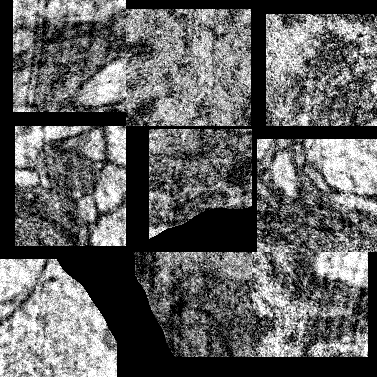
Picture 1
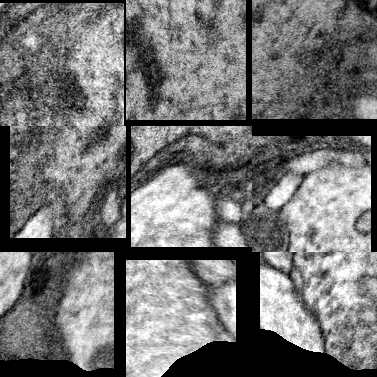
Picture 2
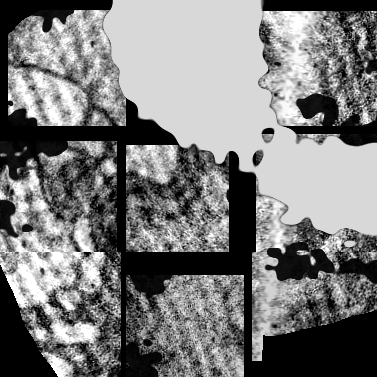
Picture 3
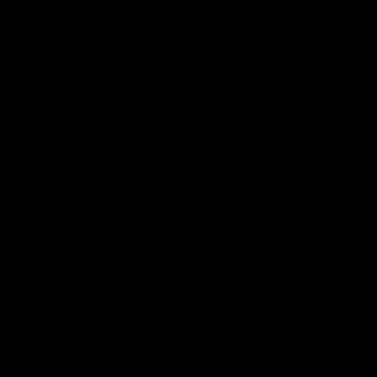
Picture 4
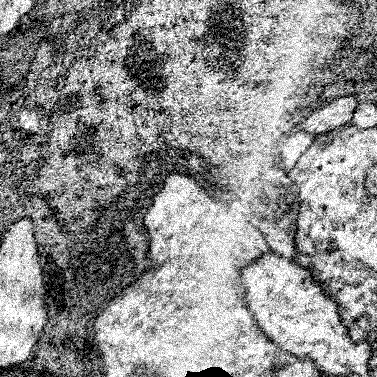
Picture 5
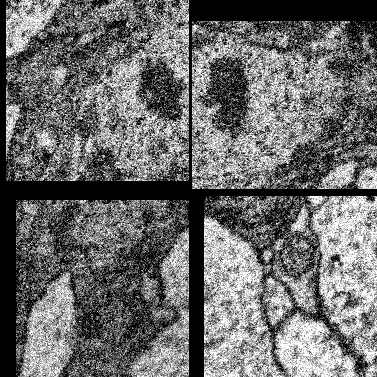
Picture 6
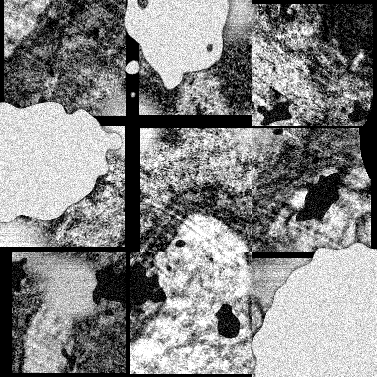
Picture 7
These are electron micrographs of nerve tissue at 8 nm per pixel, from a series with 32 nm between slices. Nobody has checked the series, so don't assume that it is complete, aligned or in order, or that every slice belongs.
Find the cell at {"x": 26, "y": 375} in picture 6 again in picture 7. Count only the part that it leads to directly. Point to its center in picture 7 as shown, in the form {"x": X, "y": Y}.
{"x": 49, "y": 344}

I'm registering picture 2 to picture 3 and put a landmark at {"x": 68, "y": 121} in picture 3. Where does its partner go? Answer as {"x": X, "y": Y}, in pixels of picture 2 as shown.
{"x": 269, "y": 279}

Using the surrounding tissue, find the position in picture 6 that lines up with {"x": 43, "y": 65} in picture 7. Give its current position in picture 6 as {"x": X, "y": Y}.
{"x": 58, "y": 58}

